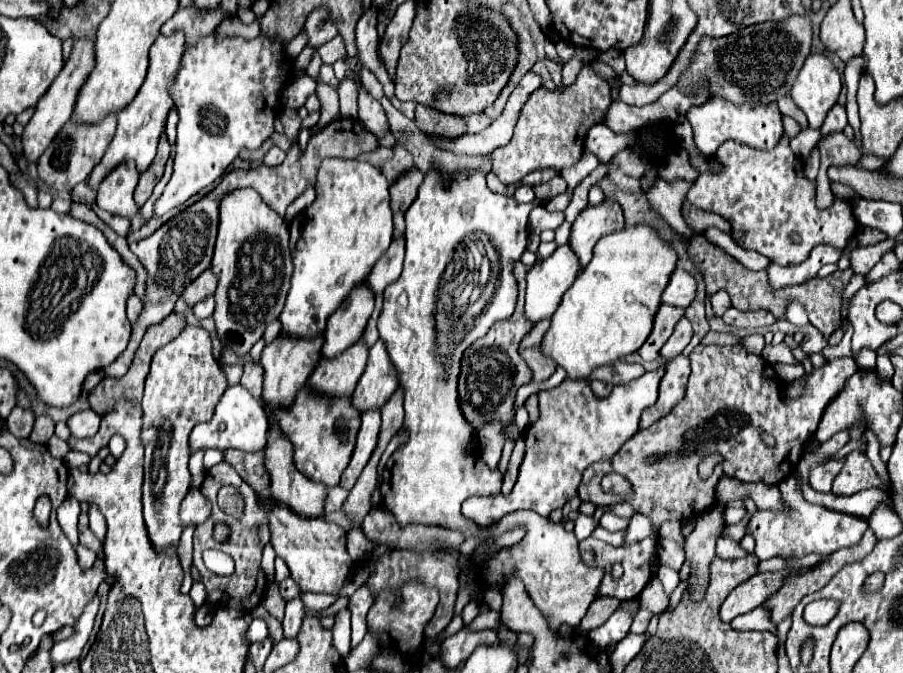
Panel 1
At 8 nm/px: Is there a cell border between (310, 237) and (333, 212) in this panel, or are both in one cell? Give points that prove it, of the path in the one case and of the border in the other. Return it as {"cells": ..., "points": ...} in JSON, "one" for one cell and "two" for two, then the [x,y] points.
{"cells":"one","points":[[323,228]]}

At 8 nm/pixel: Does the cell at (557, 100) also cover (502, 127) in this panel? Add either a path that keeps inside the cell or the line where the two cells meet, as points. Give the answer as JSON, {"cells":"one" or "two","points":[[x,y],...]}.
{"cells":"two","points":[[490,154],[497,150],[497,148],[506,146],[511,141],[515,124],[519,119],[523,106],[527,103],[529,96],[537,88],[542,87]]}

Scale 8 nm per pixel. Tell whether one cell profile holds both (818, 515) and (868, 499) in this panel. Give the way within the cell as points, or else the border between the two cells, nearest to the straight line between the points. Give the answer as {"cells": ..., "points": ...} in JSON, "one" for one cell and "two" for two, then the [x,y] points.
{"cells":"two","points":[[799,484],[803,498],[807,502],[824,506],[835,512],[842,512],[844,515],[856,516],[857,518],[869,521]]}

